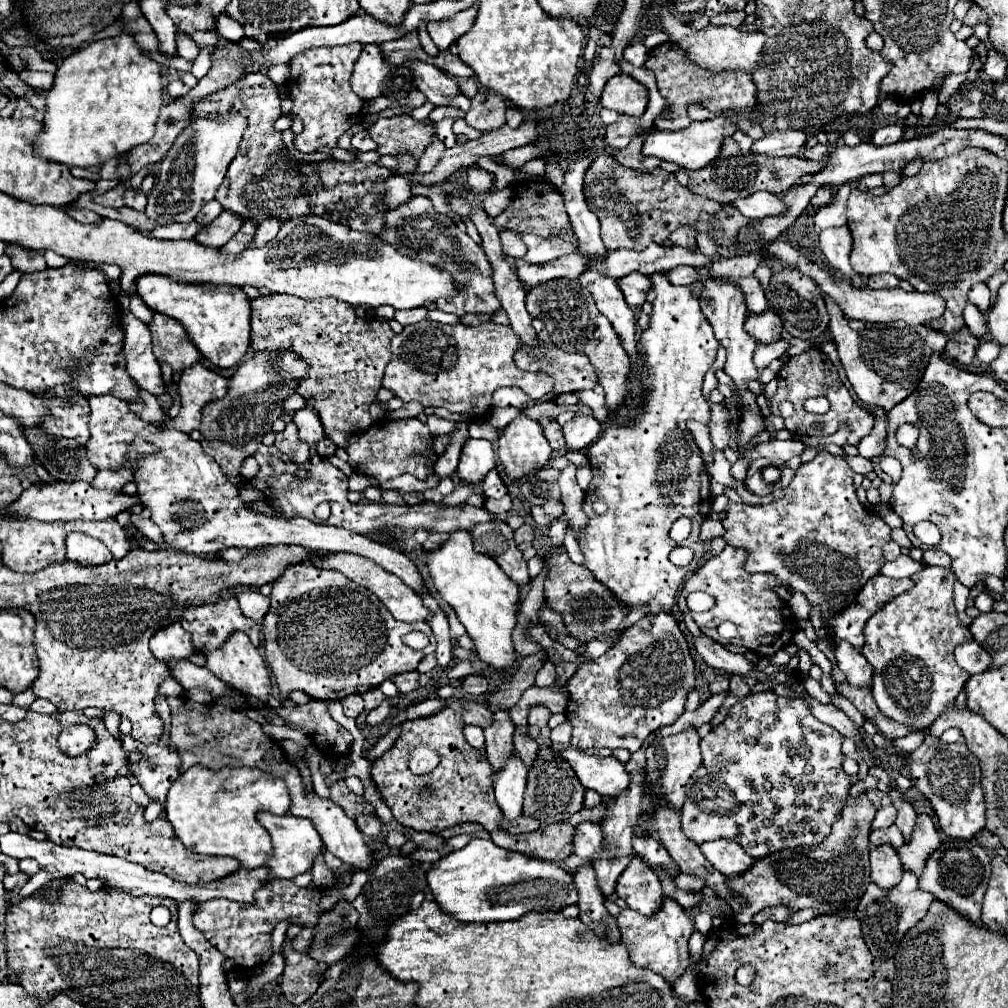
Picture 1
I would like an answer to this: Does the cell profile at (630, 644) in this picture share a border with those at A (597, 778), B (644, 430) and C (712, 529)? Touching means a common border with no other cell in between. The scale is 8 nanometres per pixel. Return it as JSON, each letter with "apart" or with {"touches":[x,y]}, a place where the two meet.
{"A":{"touches":[576,748]},"B":{"touches":[659,612]},"C":"apart"}

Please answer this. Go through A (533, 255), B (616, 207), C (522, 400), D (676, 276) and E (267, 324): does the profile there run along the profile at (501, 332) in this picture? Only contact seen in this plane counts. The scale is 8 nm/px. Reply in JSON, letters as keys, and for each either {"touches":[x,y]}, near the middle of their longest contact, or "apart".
{"A":"apart","B":"apart","C":{"touches":[514,386]},"D":"apart","E":{"touches":[389,359]}}

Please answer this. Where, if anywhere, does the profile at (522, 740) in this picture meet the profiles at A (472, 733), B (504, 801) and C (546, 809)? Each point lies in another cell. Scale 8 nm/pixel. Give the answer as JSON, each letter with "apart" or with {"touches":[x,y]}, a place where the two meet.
{"A":"apart","B":{"touches":[520,760]},"C":{"touches":[534,759]}}

